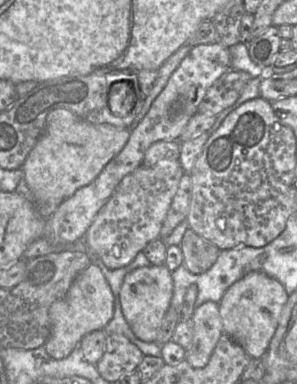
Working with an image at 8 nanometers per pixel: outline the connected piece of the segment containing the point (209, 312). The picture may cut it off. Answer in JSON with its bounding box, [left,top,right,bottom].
[186,301,224,368]

